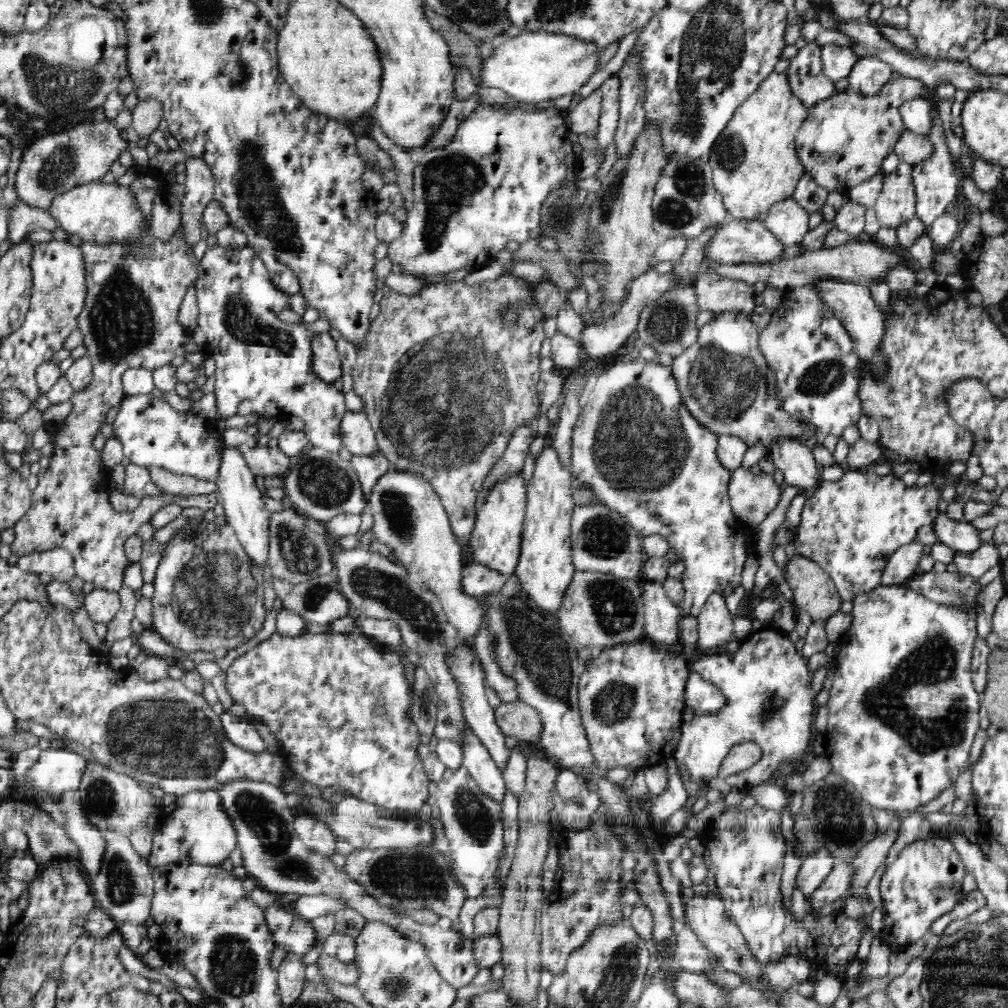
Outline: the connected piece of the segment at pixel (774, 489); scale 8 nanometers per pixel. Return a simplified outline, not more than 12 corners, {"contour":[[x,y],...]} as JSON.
{"contour":[[731,472],[734,517],[760,525],[781,500],[771,474]]}

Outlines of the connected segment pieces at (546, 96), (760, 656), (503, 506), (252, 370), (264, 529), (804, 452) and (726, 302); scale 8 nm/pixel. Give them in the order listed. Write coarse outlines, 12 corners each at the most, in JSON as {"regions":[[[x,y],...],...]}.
{"regions":[[[545,31],[495,43],[482,86],[536,104],[578,93],[598,45]],[[752,632],[690,670],[719,711],[683,723],[674,758],[702,783],[734,745],[746,790],[806,761],[817,695],[791,639]],[[507,475],[477,508],[469,556],[504,576],[521,554],[527,486]],[[253,248],[206,249],[195,282],[218,419],[298,416],[338,453],[345,396]],[[236,446],[215,482],[227,525],[257,568],[268,564],[271,513]],[[782,437],[768,451],[786,485],[808,496],[821,486],[812,449]],[[703,269],[693,281],[699,311],[756,306],[753,285]]]}

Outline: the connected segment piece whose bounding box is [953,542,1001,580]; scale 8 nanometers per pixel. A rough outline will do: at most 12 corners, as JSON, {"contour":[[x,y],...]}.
{"contour":[[998,546],[955,552],[961,574],[974,580],[1000,563]]}

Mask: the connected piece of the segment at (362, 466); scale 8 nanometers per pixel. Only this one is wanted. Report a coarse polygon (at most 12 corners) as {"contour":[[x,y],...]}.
{"contour":[[381,451],[373,457],[353,455],[365,502],[390,470]]}

